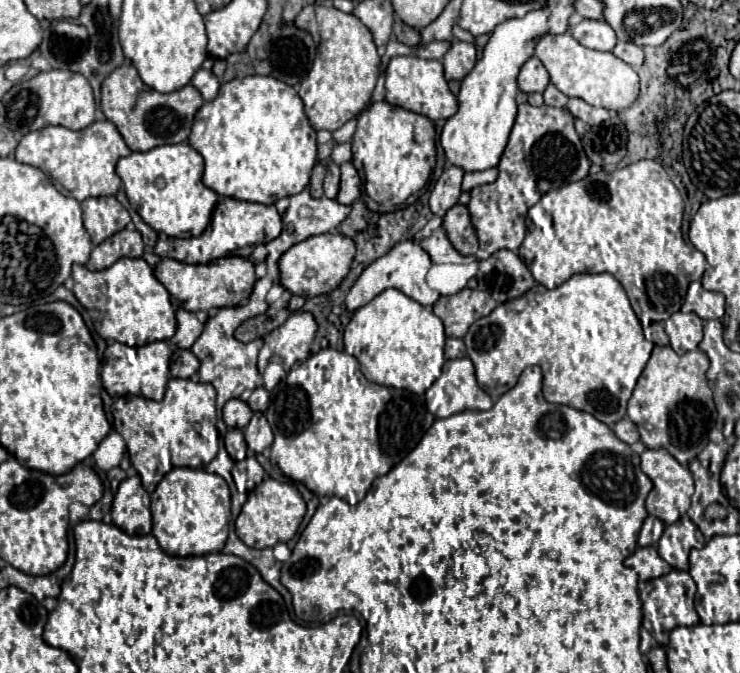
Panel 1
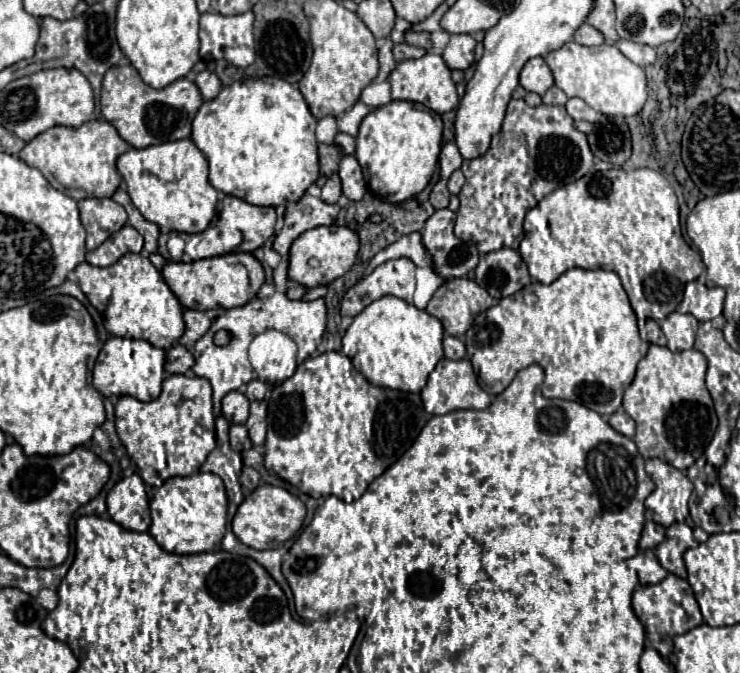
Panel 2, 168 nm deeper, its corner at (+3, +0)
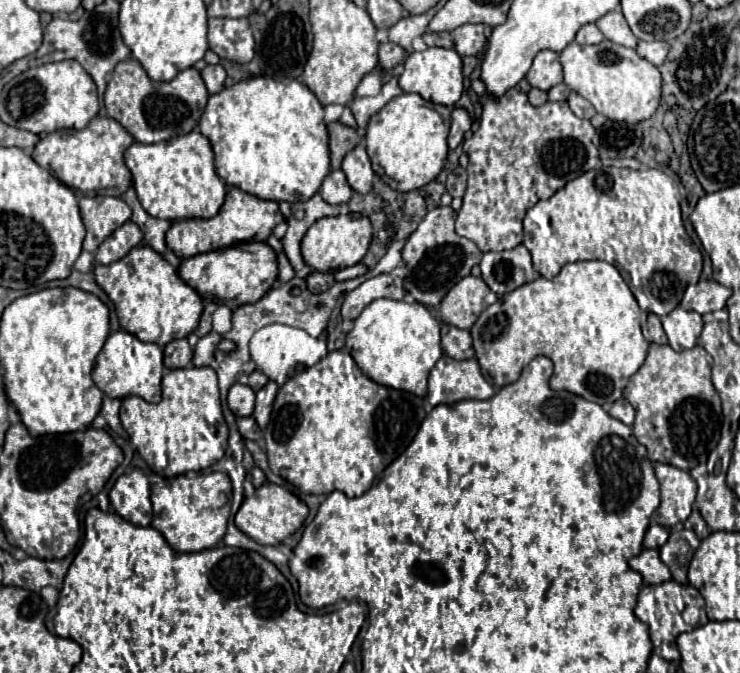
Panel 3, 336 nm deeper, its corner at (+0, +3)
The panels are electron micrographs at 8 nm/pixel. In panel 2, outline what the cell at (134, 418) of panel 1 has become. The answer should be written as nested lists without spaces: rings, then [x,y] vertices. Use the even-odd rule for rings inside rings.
[[[173,374],[164,379],[162,393],[156,401],[142,403],[134,397],[120,397],[116,403],[116,433],[128,451],[128,457],[140,471],[146,485],[160,487],[166,479],[186,477],[200,469],[208,453],[216,447],[216,427],[213,413],[212,387],[202,377]]]

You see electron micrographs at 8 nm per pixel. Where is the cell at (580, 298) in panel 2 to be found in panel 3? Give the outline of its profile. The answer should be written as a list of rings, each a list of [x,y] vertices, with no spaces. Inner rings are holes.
[[[593,260],[565,264],[553,280],[537,278],[501,296],[495,304],[481,312],[469,332],[473,336],[475,358],[479,360],[481,372],[487,380],[493,382],[493,386],[503,388],[513,384],[519,378],[521,368],[527,366],[535,356],[547,356],[555,366],[551,378],[553,390],[567,390],[585,400],[607,406],[623,398],[623,390],[629,378],[645,362],[649,342],[641,334],[639,316],[641,308],[637,308],[637,300],[633,300],[633,294],[621,278],[619,270],[613,264]]]

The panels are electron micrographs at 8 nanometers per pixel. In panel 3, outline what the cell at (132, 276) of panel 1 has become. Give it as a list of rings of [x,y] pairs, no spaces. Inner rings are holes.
[[[137,246],[113,264],[97,264],[93,274],[95,282],[113,302],[121,328],[137,336],[141,342],[153,342],[163,348],[171,340],[187,338],[199,324],[203,312],[201,296],[177,276],[177,270],[161,254],[153,252],[149,246]]]

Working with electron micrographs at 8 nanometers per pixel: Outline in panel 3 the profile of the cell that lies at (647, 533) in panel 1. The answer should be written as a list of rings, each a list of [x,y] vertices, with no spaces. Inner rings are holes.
[[[651,524],[649,530],[645,532],[645,540],[643,540],[643,546],[645,548],[661,548],[669,538],[669,530],[665,526],[659,526],[659,524]]]

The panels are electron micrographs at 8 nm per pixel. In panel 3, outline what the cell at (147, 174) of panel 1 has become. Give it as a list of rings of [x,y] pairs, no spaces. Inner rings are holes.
[[[199,130],[157,144],[133,142],[125,152],[125,164],[131,170],[139,202],[151,216],[163,220],[209,220],[223,204],[225,184],[215,174],[211,144]]]

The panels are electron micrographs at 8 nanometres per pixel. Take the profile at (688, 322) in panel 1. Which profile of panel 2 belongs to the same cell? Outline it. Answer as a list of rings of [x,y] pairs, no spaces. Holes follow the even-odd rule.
[[[670,313],[664,321],[662,321],[662,331],[668,339],[668,349],[670,351],[686,351],[692,349],[694,345],[694,337],[698,331],[700,321],[694,319],[690,313]]]

